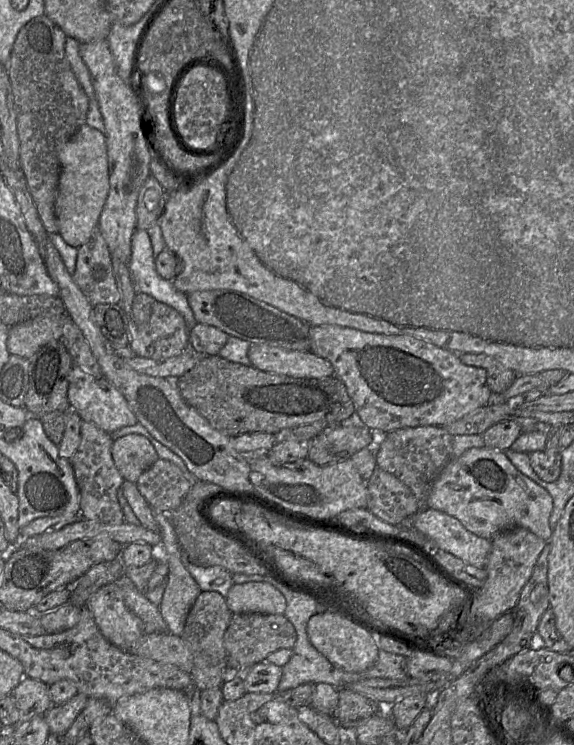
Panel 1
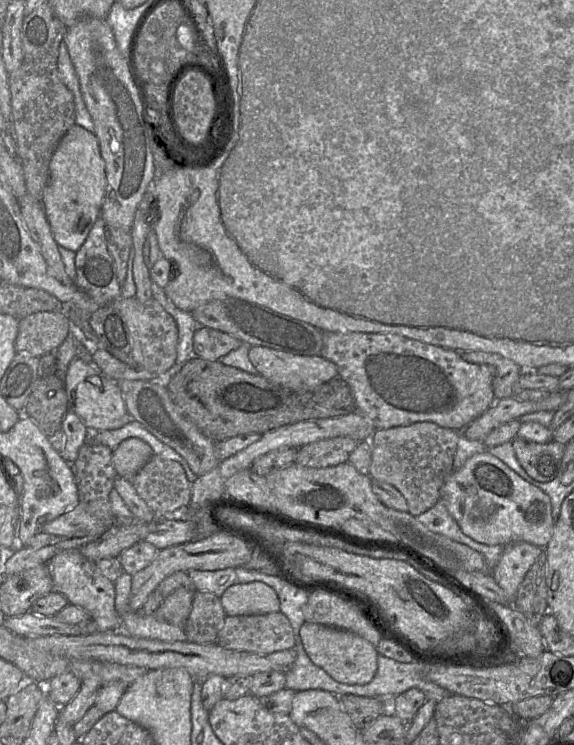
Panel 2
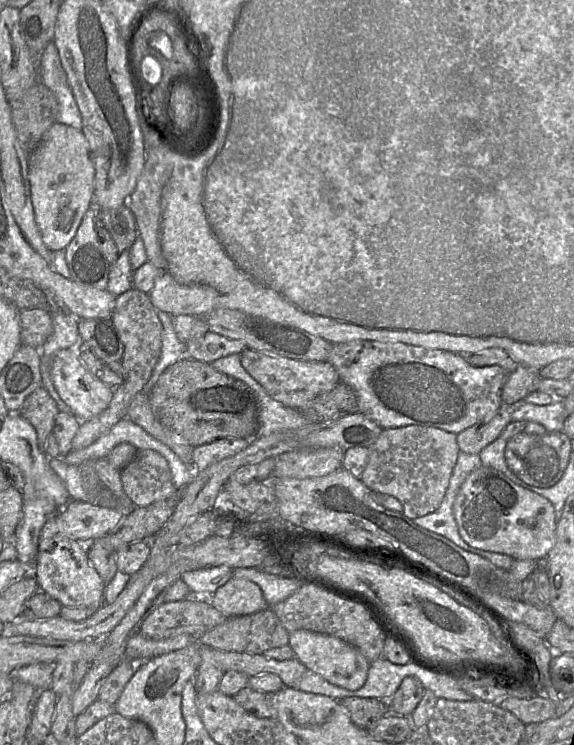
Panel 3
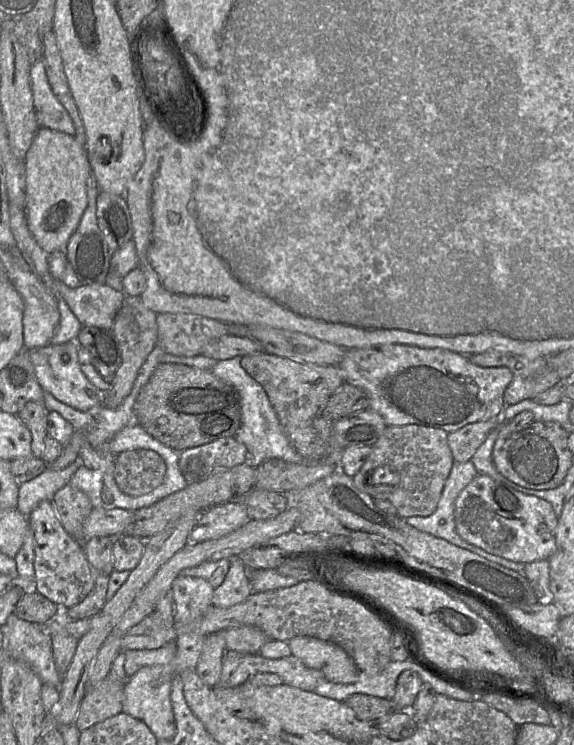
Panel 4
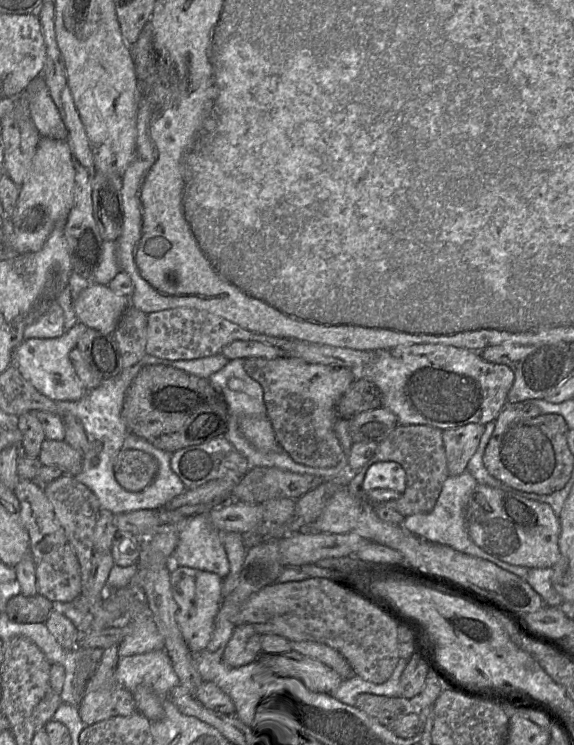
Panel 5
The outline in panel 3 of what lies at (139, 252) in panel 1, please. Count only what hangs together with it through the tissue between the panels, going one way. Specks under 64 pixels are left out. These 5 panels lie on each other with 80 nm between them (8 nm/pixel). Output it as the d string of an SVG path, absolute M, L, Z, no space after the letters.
M158 311L162 323L162 348L159 360L144 386L143 392L149 392L165 369L185 358L187 345L181 342L174 330L172 316L166 312Z

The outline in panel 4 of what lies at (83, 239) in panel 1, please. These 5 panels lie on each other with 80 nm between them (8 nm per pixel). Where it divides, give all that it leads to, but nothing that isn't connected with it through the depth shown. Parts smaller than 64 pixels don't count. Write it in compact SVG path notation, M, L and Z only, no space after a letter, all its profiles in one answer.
M39 128L24 161L24 213L28 229L46 253L59 252L65 248L87 207L86 182L92 169L86 146L73 135Z

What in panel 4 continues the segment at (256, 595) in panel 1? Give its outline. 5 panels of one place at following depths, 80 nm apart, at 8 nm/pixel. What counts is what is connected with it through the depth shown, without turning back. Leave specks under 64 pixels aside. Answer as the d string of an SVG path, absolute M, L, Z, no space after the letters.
M239 556L230 558L230 567L222 585L213 592L212 605L228 608L243 602L252 594L247 567Z

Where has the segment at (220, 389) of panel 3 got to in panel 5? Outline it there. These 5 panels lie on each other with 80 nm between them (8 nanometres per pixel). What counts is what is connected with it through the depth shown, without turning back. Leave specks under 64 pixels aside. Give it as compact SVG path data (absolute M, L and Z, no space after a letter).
M165 365L141 368L126 392L121 416L129 433L168 453L224 436L229 422L226 401L208 379Z

